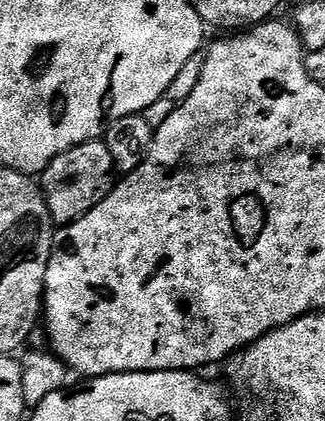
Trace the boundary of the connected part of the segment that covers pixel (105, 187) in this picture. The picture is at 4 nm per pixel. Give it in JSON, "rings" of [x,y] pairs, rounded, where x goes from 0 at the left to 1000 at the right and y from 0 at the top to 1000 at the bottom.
{"rings":[[[311,330],[271,335],[182,368],[120,420],[120,447],[163,515],[163,532],[175,539],[206,537],[268,511],[268,501],[289,496],[345,454],[351,437],[342,359]]]}

